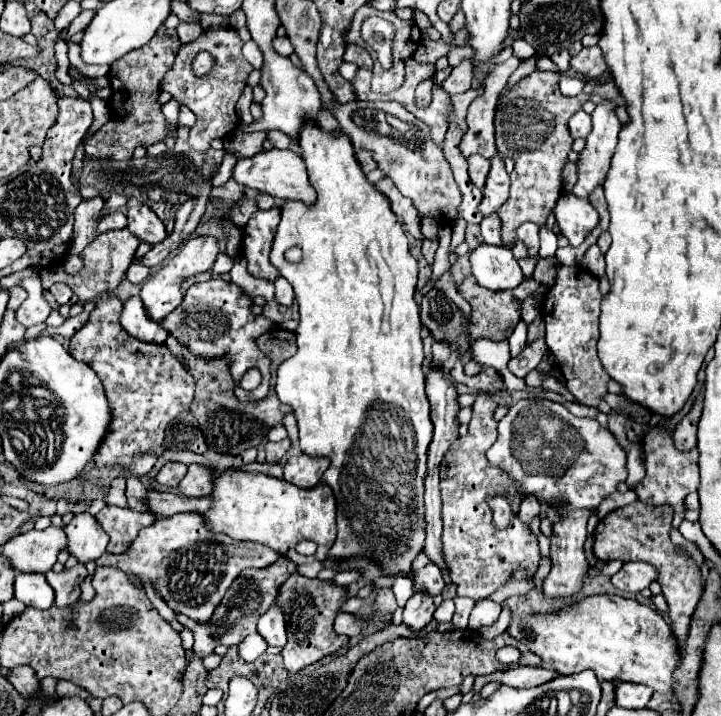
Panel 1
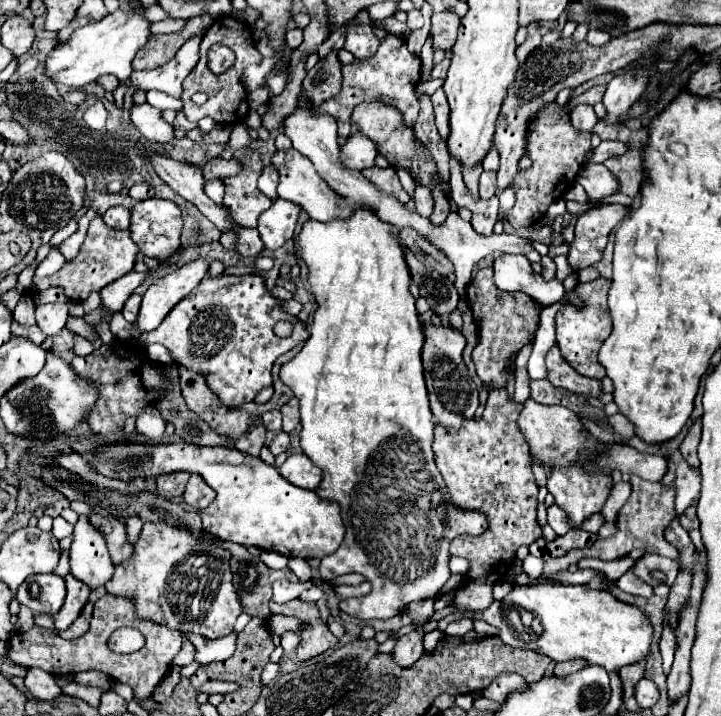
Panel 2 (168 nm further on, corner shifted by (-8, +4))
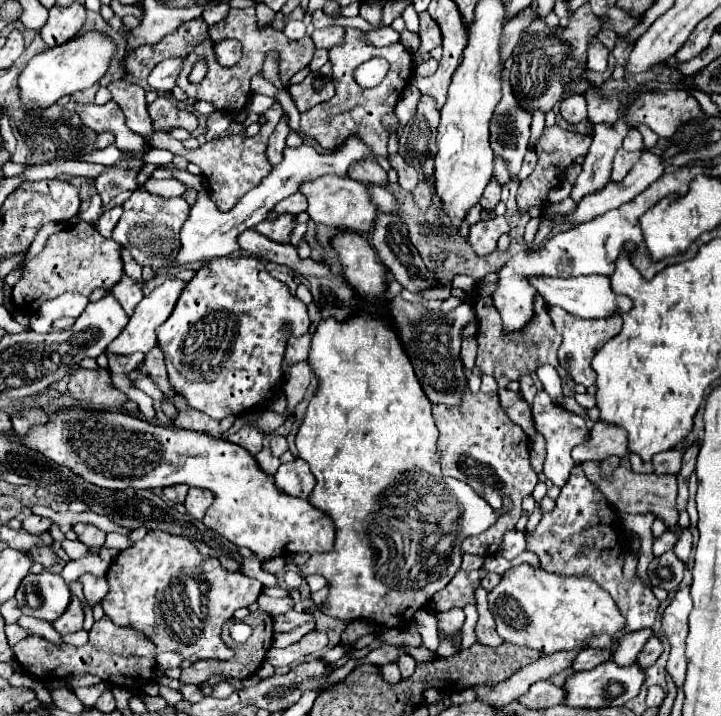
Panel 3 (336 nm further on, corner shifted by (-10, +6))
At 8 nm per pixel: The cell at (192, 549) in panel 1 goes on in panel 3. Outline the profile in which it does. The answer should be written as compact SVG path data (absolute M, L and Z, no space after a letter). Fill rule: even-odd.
M149 530L143 540L119 552L119 556L111 562L107 570L107 582L109 582L109 592L101 604L105 614L115 624L119 626L131 624L133 628L151 636L153 642L159 644L159 652L175 650L175 652L181 652L185 660L189 658L193 662L205 660L205 658L219 658L219 660L233 658L235 652L221 640L221 628L227 620L233 618L233 612L237 608L253 604L263 590L263 585L258 580L245 576L239 570L229 572L221 566L217 558L203 556L185 536L167 534L163 530ZM187 582L193 582L191 588L195 590L191 594L193 594L193 600L197 598L201 602L201 606L191 606L189 590L185 590Z

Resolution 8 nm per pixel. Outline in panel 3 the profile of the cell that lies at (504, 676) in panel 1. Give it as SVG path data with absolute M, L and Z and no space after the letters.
M581 650L579 656L573 660L571 668L573 670L587 670L587 668L591 670L595 664L605 662L609 658L611 658L611 654L599 654L599 650Z

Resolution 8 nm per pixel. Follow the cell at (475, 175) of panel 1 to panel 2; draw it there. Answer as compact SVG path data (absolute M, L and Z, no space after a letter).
M483 172L479 178L479 196L483 200L489 200L495 194L497 186L495 186L495 172Z

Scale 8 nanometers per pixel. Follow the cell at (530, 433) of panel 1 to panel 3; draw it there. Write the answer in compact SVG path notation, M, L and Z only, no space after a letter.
M677 450L659 452L653 458L653 468L655 474L677 474L677 470L681 470L681 452Z

